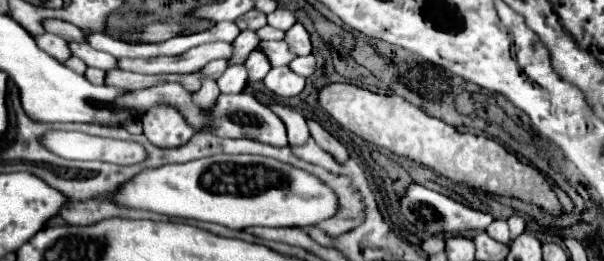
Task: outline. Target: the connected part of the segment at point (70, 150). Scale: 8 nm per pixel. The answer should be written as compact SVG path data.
M52 130L40 136L42 146L68 160L101 160L121 166L133 165L146 158L145 149L136 142L96 138L82 132Z

